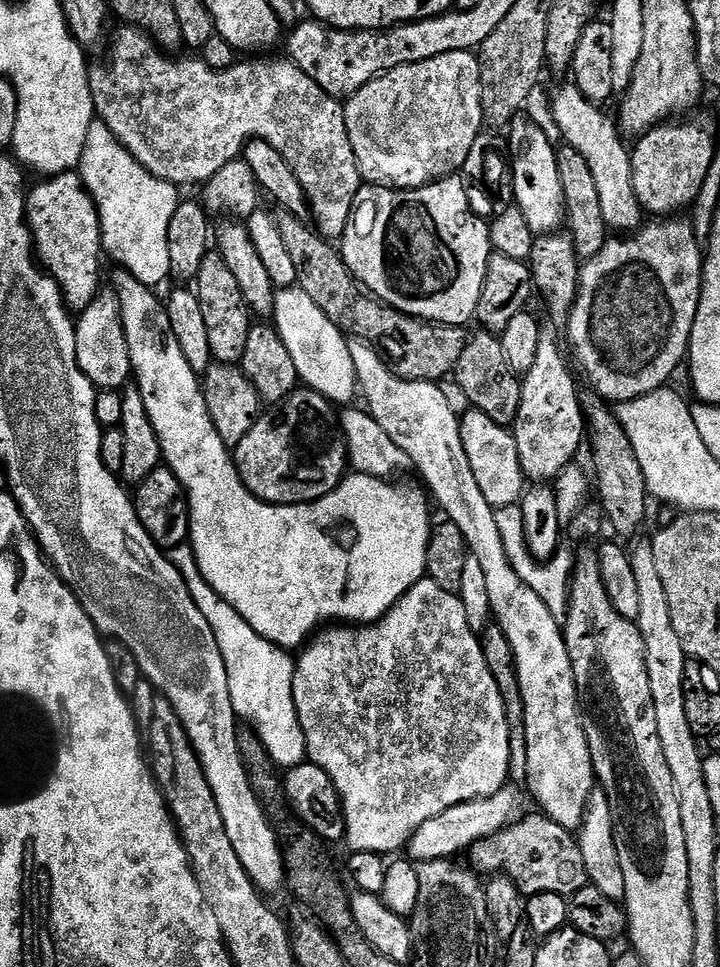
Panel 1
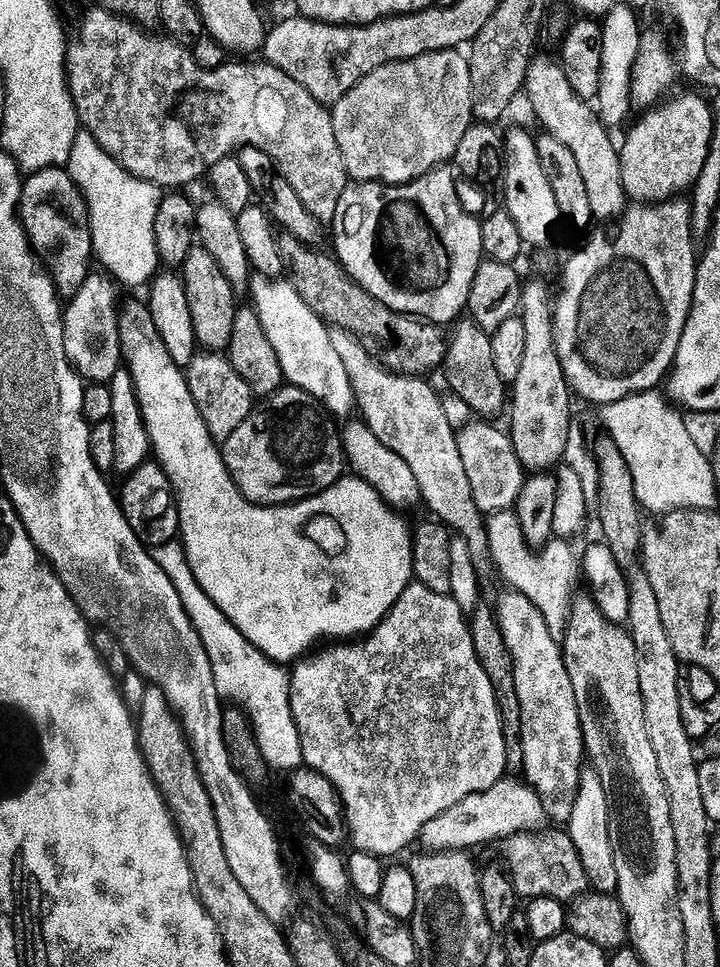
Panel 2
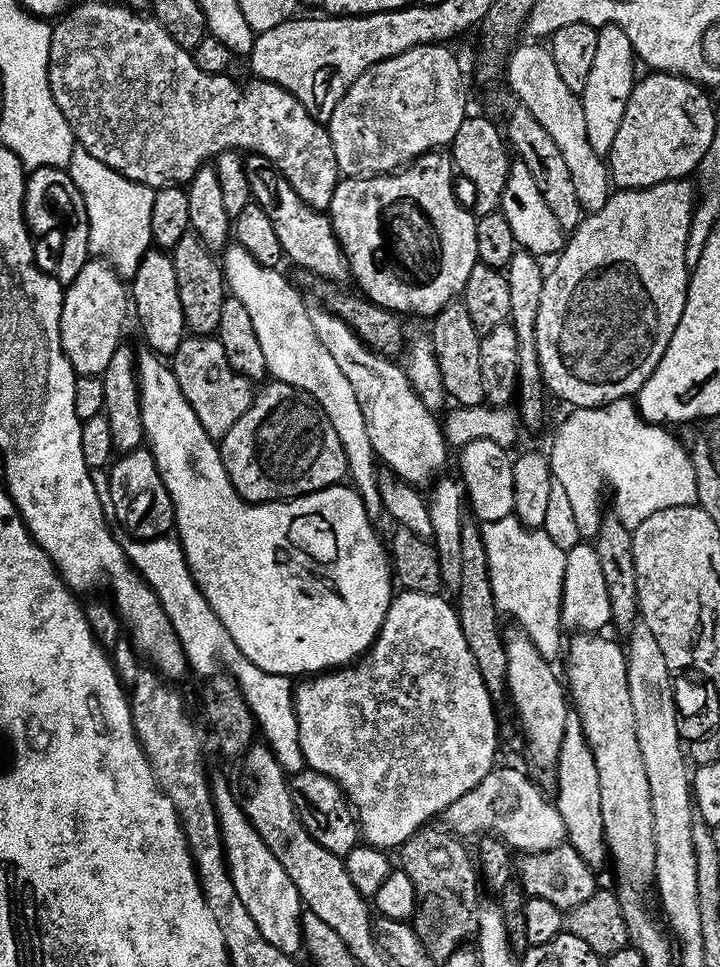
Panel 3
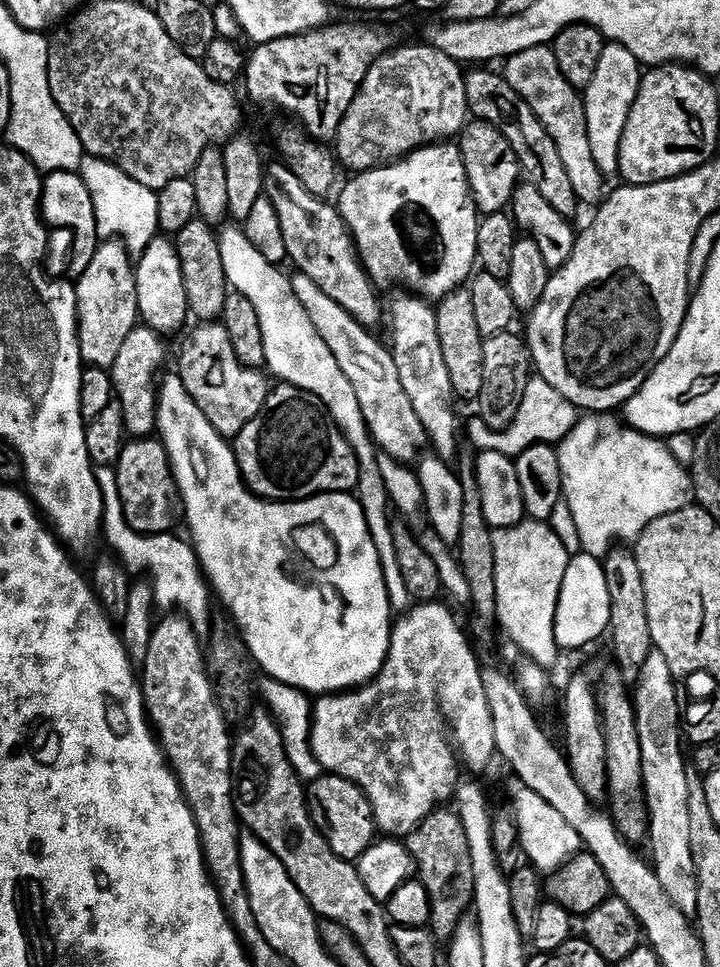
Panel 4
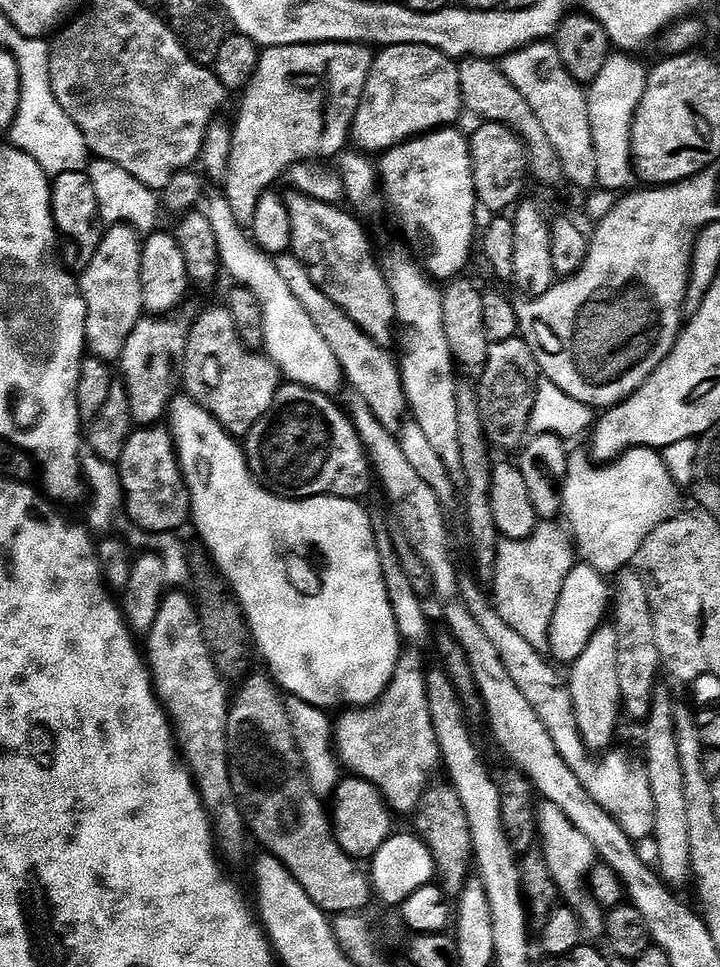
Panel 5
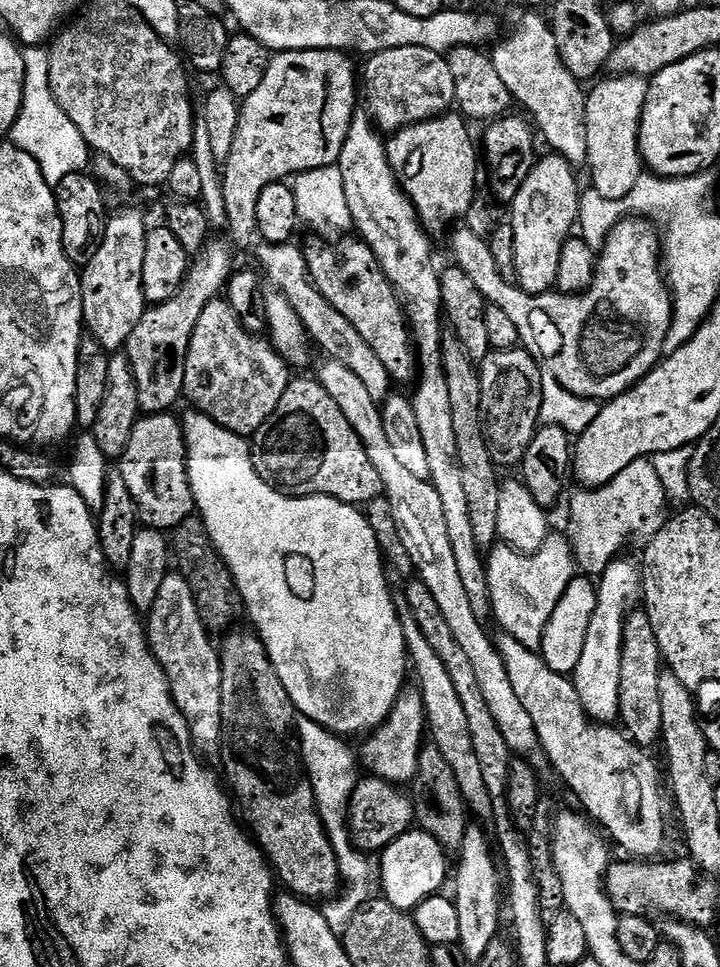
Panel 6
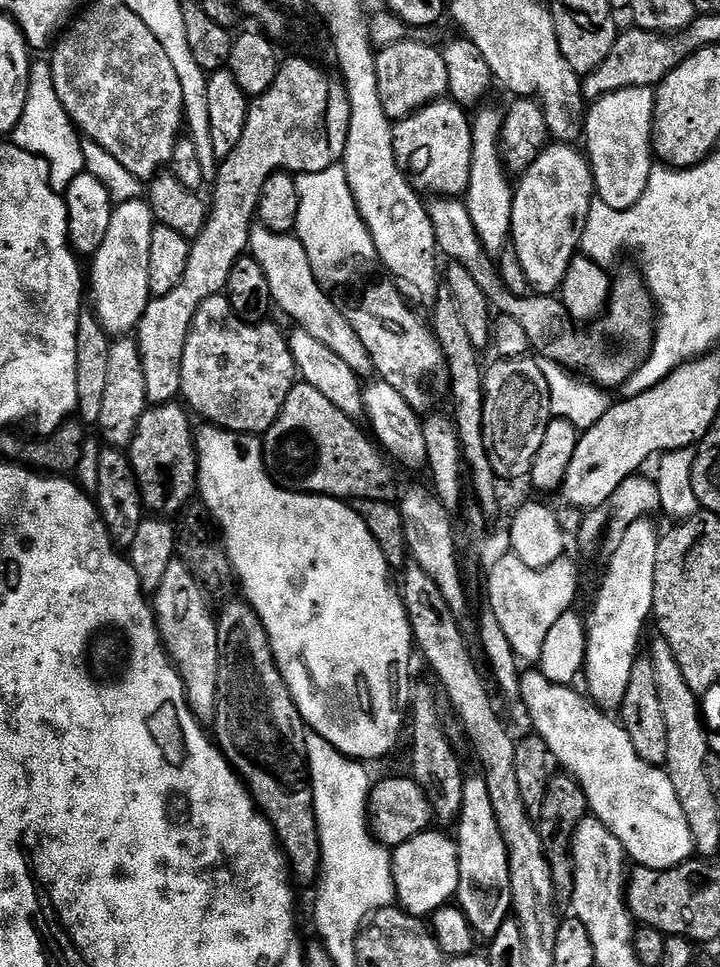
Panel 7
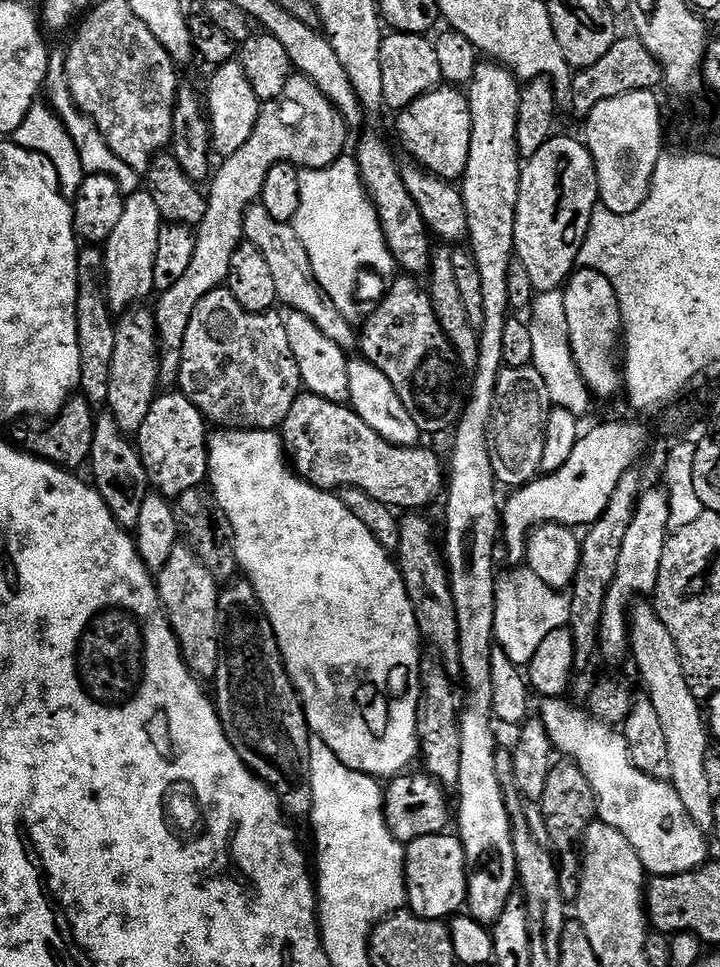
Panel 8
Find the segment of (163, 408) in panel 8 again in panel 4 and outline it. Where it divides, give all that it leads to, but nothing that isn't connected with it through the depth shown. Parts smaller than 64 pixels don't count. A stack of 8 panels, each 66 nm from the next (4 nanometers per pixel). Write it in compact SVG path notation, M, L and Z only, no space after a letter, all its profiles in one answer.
M132 438L123 445L114 469L126 522L146 535L171 533L182 516L182 501L166 446L158 438Z

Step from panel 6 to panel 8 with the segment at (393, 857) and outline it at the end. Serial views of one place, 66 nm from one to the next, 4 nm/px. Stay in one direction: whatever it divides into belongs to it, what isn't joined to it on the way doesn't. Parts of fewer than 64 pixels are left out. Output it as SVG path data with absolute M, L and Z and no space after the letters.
M441 834L418 838L407 845L404 854L406 904L423 920L451 918L465 907L468 898L466 858L459 835Z

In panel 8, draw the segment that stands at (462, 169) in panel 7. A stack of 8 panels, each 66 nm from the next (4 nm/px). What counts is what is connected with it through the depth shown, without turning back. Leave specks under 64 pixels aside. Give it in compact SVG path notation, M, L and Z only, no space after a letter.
M441 86L433 88L422 98L410 102L410 106L399 109L396 120L396 128L400 131L400 140L404 143L404 148L409 152L411 159L425 172L430 172L434 176L439 176L449 182L456 182L463 177L466 170L466 162L470 158L470 106L467 95L459 87Z

